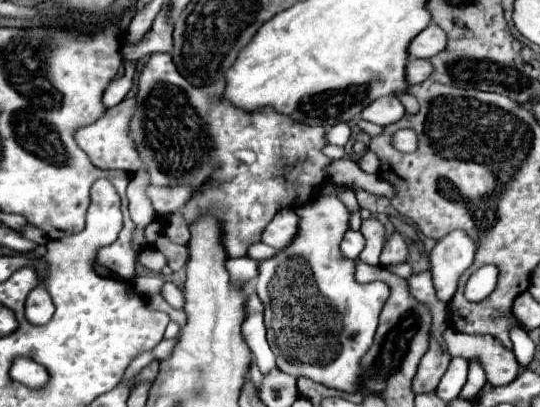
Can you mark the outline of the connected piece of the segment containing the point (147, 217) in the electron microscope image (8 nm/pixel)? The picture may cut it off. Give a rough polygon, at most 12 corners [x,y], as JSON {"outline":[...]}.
{"outline":[[138,170],[128,186],[134,244],[144,248],[144,228],[156,212],[146,194],[150,178]]}

